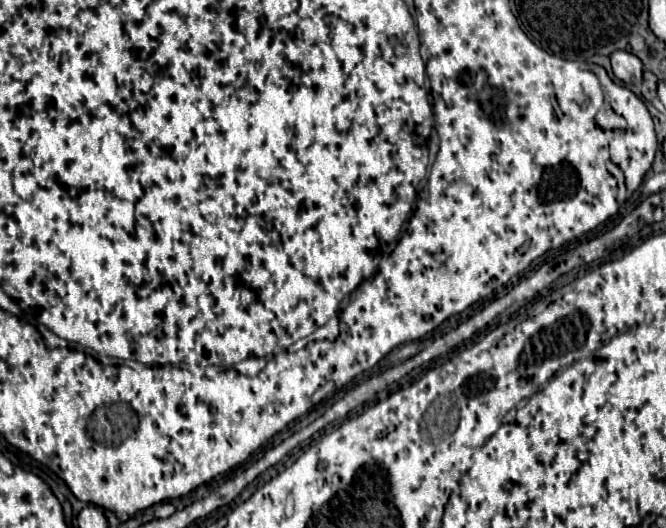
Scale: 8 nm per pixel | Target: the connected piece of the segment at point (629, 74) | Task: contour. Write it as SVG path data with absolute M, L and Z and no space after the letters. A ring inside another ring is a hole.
M614 51L610 55L610 65L612 65L612 73L620 81L632 83L632 85L642 83L642 61L636 55L628 51Z

